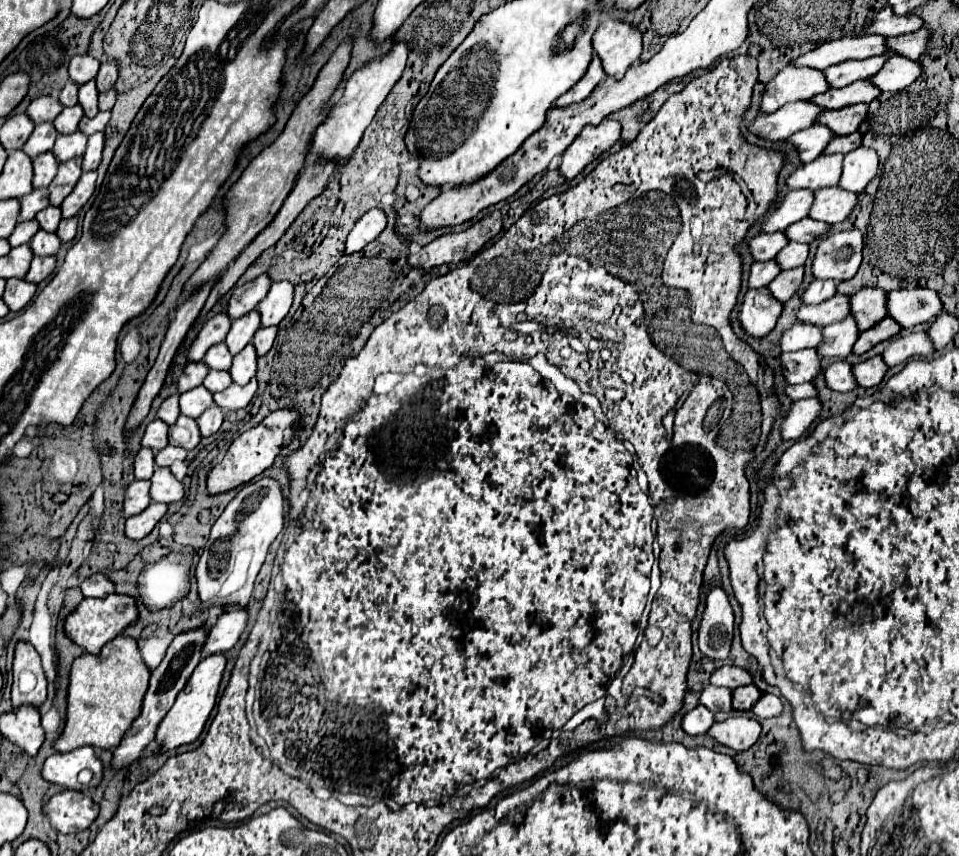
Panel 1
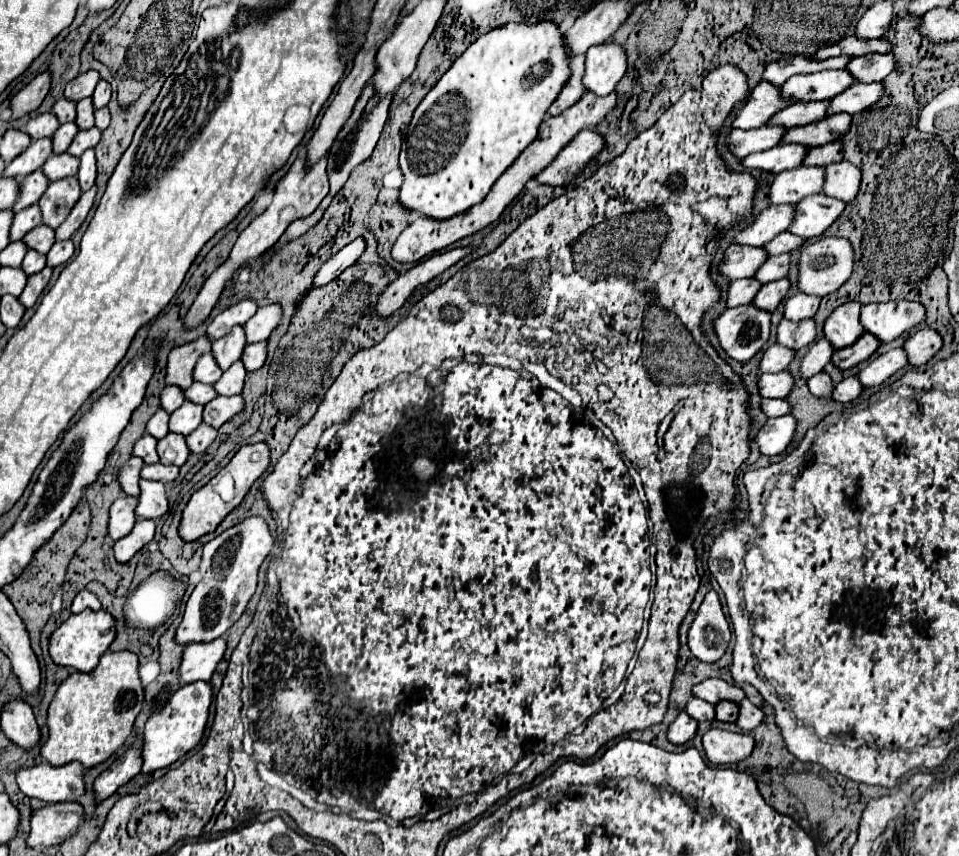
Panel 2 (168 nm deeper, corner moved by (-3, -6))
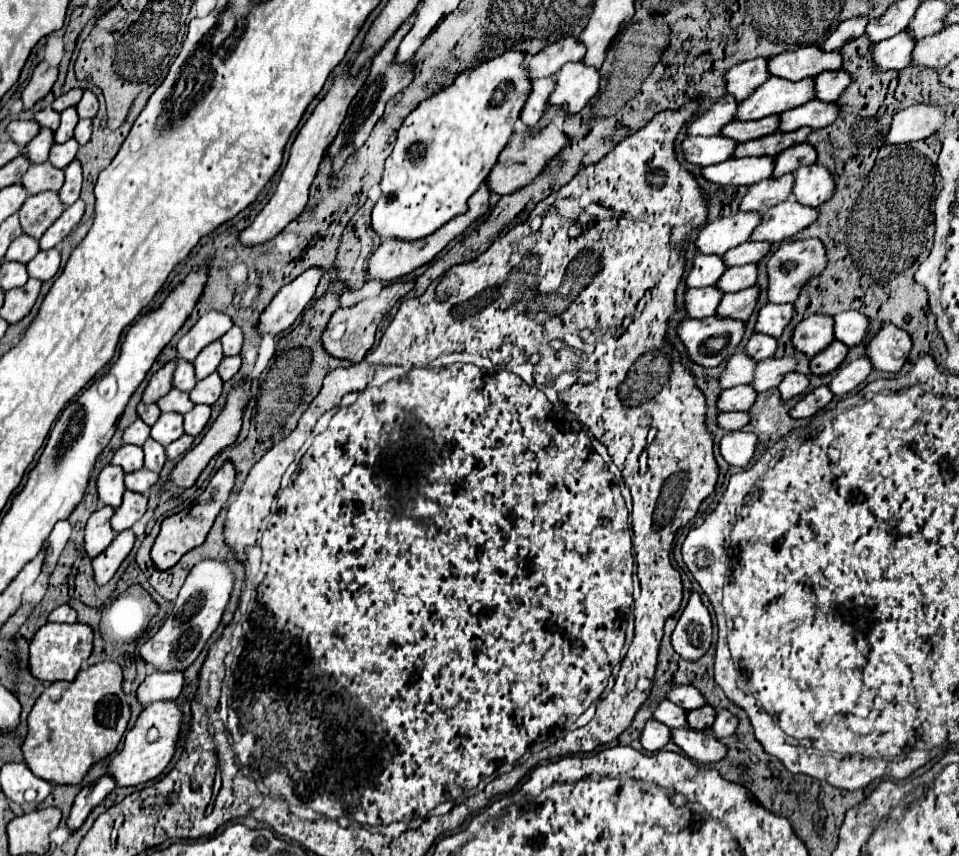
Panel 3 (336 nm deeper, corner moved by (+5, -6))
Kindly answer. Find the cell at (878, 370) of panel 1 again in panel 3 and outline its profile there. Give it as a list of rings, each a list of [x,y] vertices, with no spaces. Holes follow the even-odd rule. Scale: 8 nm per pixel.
[[[825,385],[809,391],[791,411],[789,415],[793,419],[807,419],[807,417],[813,417],[817,411],[821,411],[829,401],[833,399],[833,395],[829,393],[829,389],[825,389]]]

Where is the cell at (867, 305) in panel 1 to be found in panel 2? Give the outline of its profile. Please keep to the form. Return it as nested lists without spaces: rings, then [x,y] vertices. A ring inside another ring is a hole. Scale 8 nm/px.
[[[859,301],[843,303],[825,321],[825,337],[829,337],[829,341],[833,341],[835,349],[853,345],[865,333],[865,327],[859,319],[861,307],[863,305]]]

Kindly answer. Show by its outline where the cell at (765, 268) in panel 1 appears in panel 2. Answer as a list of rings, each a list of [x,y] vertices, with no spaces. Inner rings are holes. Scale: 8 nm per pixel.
[[[745,277],[745,279],[737,279],[737,281],[731,281],[731,287],[729,287],[729,295],[727,295],[727,305],[729,307],[739,307],[739,305],[749,305],[757,291],[761,289],[761,281],[757,281],[755,277]]]

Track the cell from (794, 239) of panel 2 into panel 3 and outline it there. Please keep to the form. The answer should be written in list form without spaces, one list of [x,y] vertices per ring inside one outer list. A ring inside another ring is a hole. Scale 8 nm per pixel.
[[[761,241],[761,243],[743,243],[737,245],[733,249],[729,249],[721,259],[727,267],[735,267],[735,265],[747,265],[747,263],[757,263],[759,259],[763,259],[769,253],[769,243]]]

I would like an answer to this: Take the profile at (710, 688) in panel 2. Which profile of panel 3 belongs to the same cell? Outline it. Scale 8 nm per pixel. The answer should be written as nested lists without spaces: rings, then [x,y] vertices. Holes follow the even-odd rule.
[[[677,685],[677,687],[673,687],[671,691],[667,691],[665,697],[667,697],[669,701],[673,701],[675,705],[683,707],[685,711],[699,709],[699,707],[705,705],[705,699],[701,697],[701,693],[699,693],[693,685]]]

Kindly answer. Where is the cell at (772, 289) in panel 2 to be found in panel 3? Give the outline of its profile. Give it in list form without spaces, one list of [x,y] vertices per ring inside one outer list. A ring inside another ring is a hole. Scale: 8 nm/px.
[[[749,287],[745,291],[723,295],[719,305],[717,305],[715,315],[719,319],[739,319],[739,321],[745,321],[745,319],[749,319],[749,315],[755,309],[757,295],[759,295],[757,287]]]

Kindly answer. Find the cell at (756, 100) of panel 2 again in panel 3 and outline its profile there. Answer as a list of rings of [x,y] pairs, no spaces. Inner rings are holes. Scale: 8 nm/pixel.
[[[719,97],[715,105],[693,117],[687,127],[687,135],[719,135],[721,127],[733,121],[733,109],[737,109],[737,101],[733,101],[733,97]]]

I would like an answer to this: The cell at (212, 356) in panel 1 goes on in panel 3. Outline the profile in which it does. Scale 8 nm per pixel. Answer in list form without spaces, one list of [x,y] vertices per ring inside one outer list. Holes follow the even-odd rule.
[[[177,361],[177,369],[173,373],[173,387],[179,391],[189,393],[189,389],[193,389],[193,385],[197,383],[197,379],[193,377],[193,365],[189,361]]]

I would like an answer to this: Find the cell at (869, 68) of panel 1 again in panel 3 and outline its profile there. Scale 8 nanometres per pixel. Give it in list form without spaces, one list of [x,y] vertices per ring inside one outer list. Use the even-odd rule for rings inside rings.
[[[769,77],[761,83],[745,101],[739,103],[735,119],[737,121],[755,121],[769,115],[783,113],[785,109],[793,109],[813,99],[813,89],[809,89],[809,81],[777,81],[777,77]]]

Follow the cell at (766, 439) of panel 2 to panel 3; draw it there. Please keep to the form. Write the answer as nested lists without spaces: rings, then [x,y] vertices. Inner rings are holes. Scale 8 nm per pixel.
[[[745,431],[725,433],[719,441],[719,453],[729,465],[745,467],[755,453],[755,445],[757,445],[757,437],[753,437],[753,433],[745,433]]]

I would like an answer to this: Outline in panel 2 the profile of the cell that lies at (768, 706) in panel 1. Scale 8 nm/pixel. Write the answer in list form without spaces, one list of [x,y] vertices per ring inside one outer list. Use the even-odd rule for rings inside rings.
[[[749,699],[739,701],[739,719],[737,719],[737,723],[739,723],[741,729],[753,731],[759,723],[763,723],[763,719],[765,719],[765,713],[763,713],[761,707],[753,705]]]

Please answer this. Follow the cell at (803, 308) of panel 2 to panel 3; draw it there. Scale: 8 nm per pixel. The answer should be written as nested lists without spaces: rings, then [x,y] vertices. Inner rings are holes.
[[[765,305],[757,313],[755,321],[755,333],[765,333],[771,337],[779,337],[789,323],[789,317],[793,313],[793,305]]]

